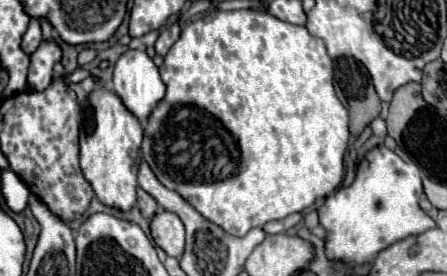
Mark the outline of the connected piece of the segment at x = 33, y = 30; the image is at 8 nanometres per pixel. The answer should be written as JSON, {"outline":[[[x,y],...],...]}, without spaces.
{"outline":[[[32,18],[30,24],[28,24],[28,30],[26,30],[24,36],[22,36],[22,44],[20,44],[20,48],[22,48],[26,54],[32,54],[32,52],[40,46],[40,42],[42,42],[40,22],[39,20],[36,20],[36,18]]]}

